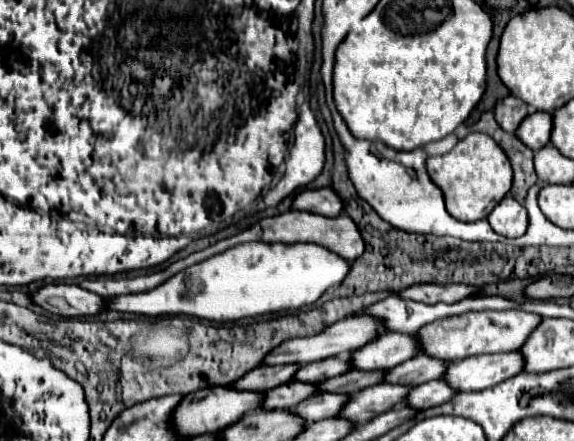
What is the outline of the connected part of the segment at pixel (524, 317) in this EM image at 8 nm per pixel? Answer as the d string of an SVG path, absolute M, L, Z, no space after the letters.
M520 309L512 311L468 311L456 317L438 319L424 325L416 335L422 343L422 355L430 355L442 361L458 361L480 353L508 353L518 351L534 327L540 323L540 315Z

